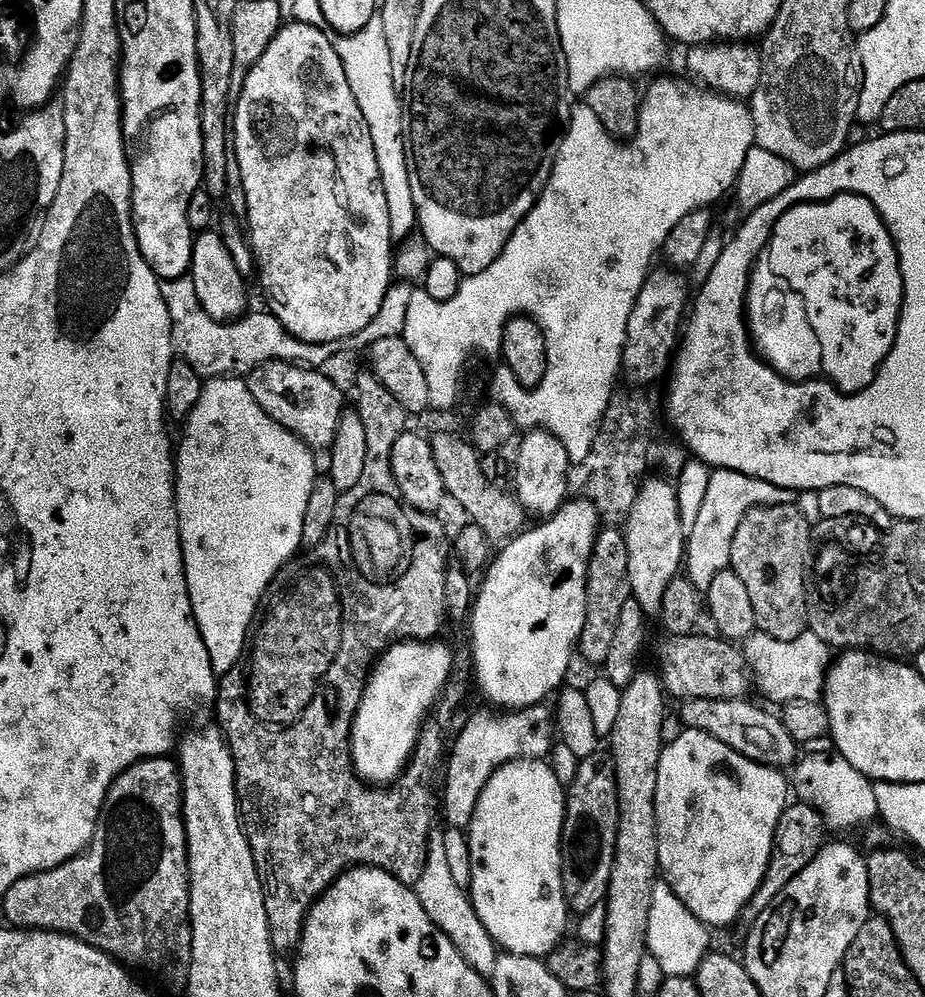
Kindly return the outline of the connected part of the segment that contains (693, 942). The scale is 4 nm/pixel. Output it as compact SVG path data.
M658 882L653 885L650 897L646 906L645 928L643 930L642 942L647 955L652 956L658 966L662 967L665 977L691 977L699 969L704 957L709 953L710 930L707 925L701 923L696 916L689 912L689 908L676 895L669 890L668 885Z

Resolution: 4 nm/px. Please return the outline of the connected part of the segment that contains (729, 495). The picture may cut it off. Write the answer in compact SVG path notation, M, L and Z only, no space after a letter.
M724 469L709 473L701 493L700 504L686 528L686 574L696 586L707 585L717 571L725 571L729 567L727 545L731 530L745 513L762 505L793 504L796 500L796 494L788 488L776 487L761 479Z

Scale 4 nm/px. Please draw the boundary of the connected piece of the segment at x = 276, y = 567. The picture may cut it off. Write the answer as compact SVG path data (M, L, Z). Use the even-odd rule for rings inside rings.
M221 375L209 380L212 381L199 389L199 396L187 413L184 441L174 452L174 481L176 534L180 537L184 560L188 607L213 673L220 674L230 671L240 655L243 652L245 655L246 641L257 619L256 607L264 591L269 591L281 569L297 555L308 498L316 480L316 460L312 457L313 449L294 433L278 426L256 405L243 379Z

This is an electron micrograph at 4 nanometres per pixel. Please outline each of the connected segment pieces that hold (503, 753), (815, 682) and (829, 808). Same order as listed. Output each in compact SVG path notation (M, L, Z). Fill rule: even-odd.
M542 704L532 705L529 708L522 708L519 710L512 710L509 712L496 714L500 716L491 716L491 714L488 712L476 712L473 714L472 717L469 718L468 724L472 728L464 728L457 734L456 740L453 742L453 744L451 741L450 751L447 753L447 756L445 757L445 760L444 760L444 767L446 766L446 770L444 772L444 780L442 782L442 810L447 820L447 822L445 821L445 823L449 827L452 827L453 829L463 829L464 827L467 827L467 824L469 823L469 821L472 820L473 810L476 808L476 799L480 795L481 790L484 788L485 782L489 780L490 776L501 765L503 765L504 763L511 763L513 760L516 760L516 759L542 760L547 757L545 755L550 750L550 738L551 736L554 736L554 724L551 719L550 721L548 721L548 712L544 707L546 706Z
M808 630L794 639L780 640L758 632L751 635L744 646L745 665L751 672L753 685L776 706L790 701L817 701L823 691L822 668L828 646L818 636Z
M814 752L804 755L793 765L790 772L790 788L799 803L814 808L826 828L850 830L877 815L877 799L874 798L873 783L868 777L854 770L850 762L839 753Z

